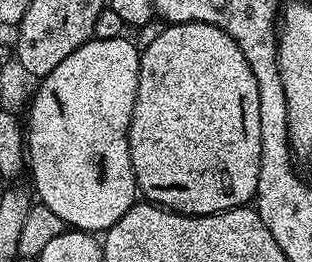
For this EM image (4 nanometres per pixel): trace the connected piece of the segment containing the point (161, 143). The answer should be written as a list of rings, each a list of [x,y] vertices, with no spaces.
[[[178,22],[165,25],[162,36],[157,36],[154,44],[143,47],[140,56],[138,92],[130,120],[128,143],[137,191],[154,205],[163,206],[165,210],[175,210],[178,214],[190,215],[217,214],[223,210],[232,210],[235,206],[249,205],[255,199],[258,188],[258,172],[262,156],[262,124],[258,116],[258,80],[254,80],[254,72],[250,72],[250,64],[246,64],[246,56],[242,56],[242,48],[238,48],[235,40],[226,36],[226,32],[205,22]]]

